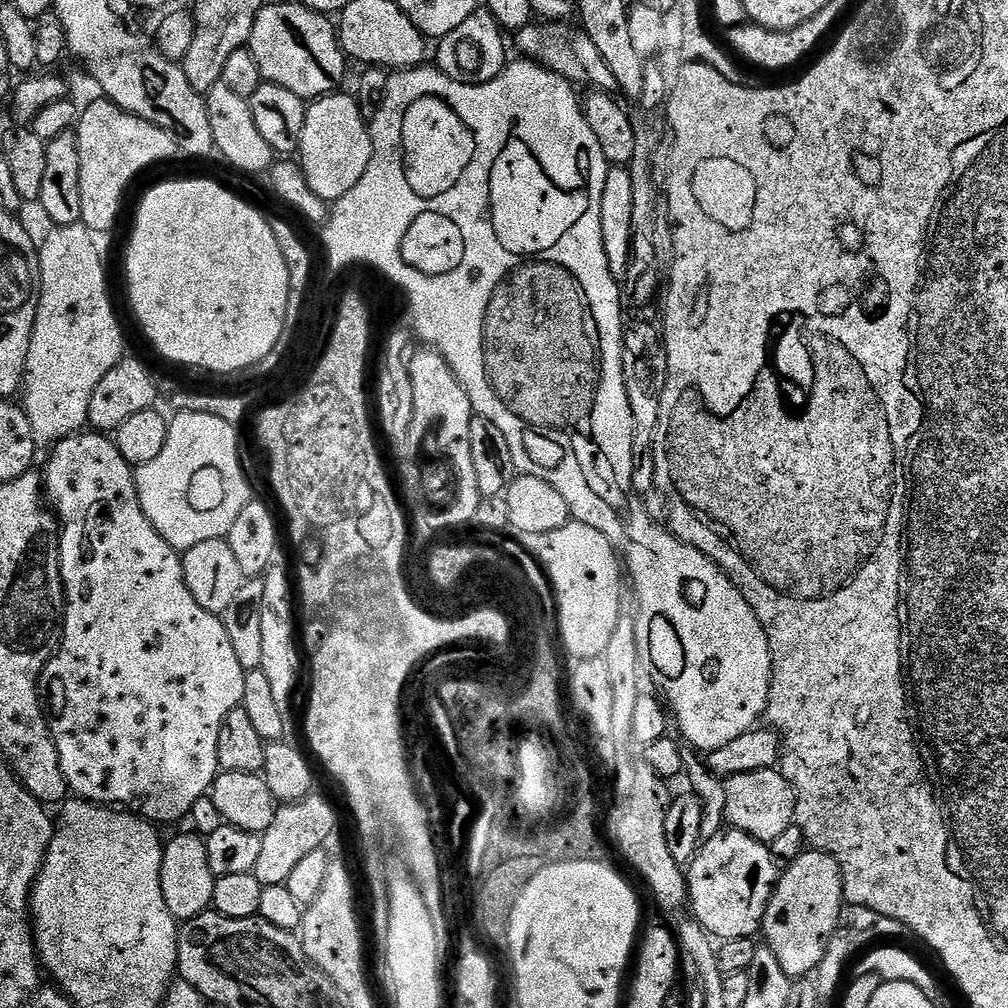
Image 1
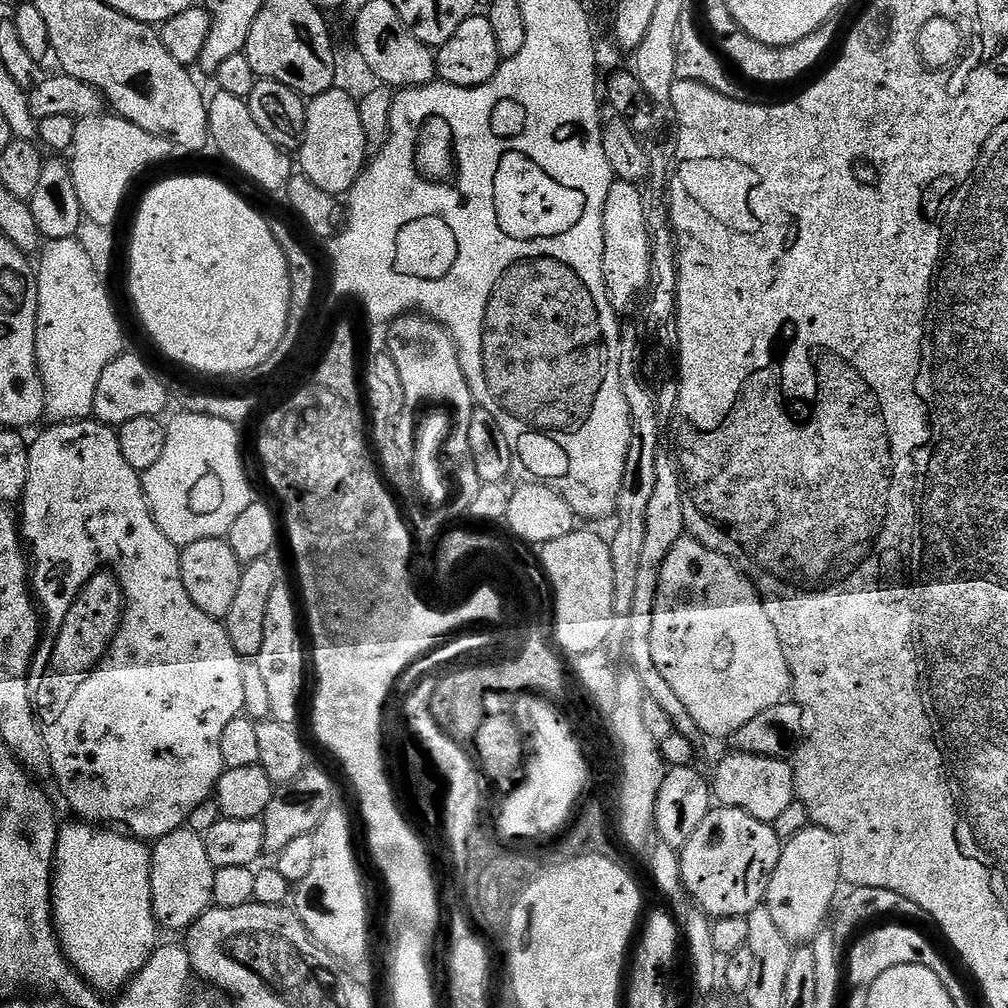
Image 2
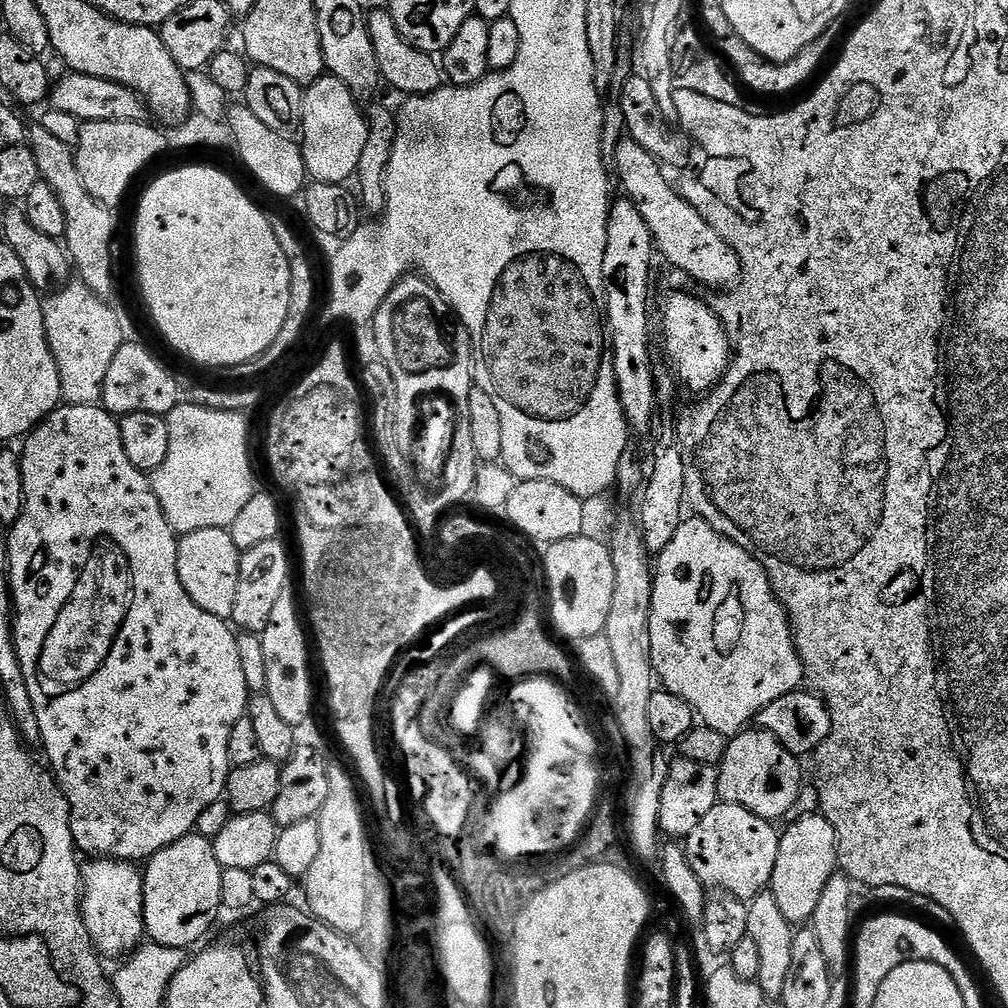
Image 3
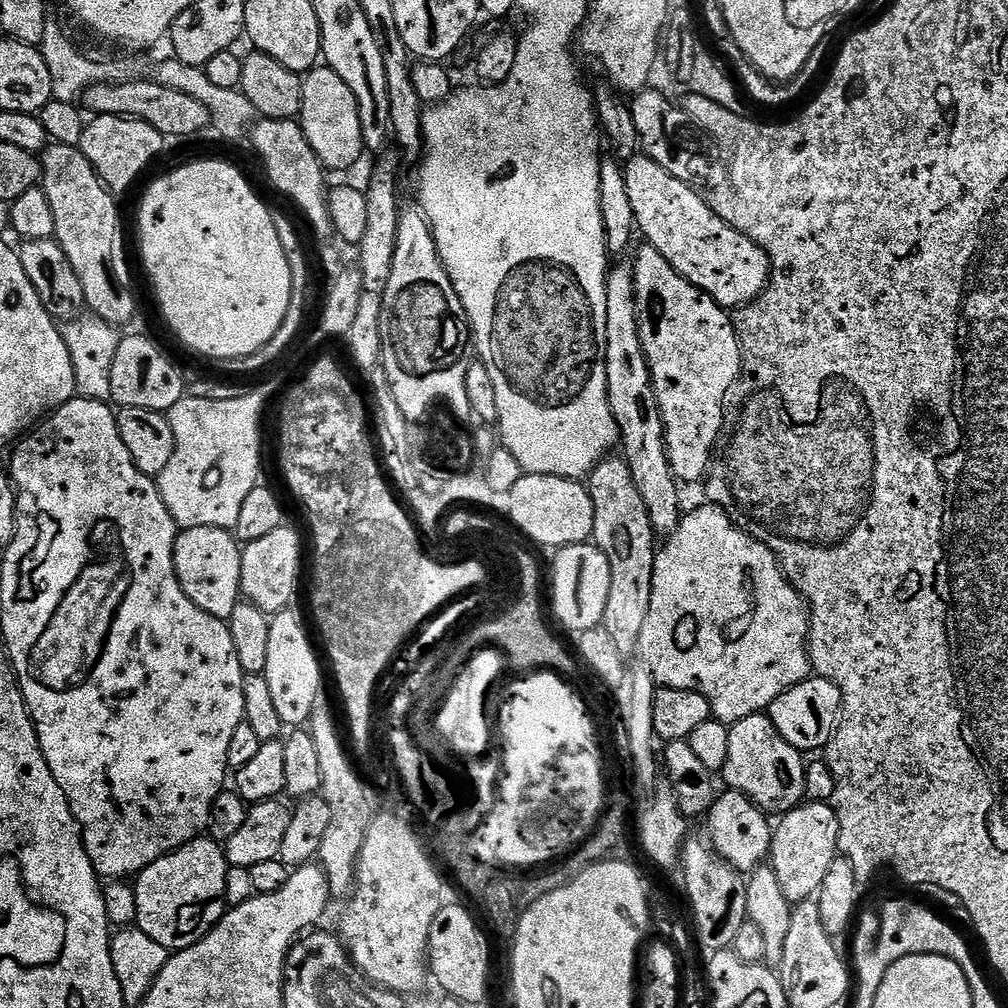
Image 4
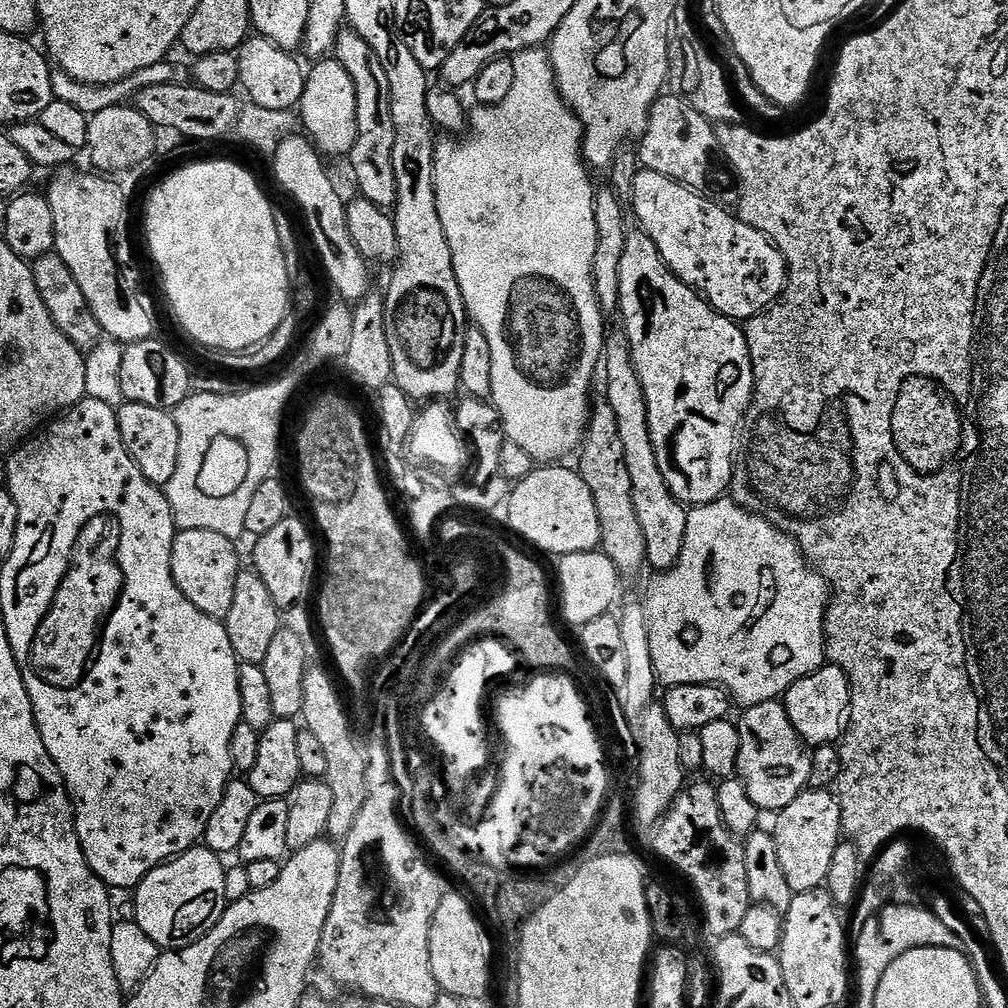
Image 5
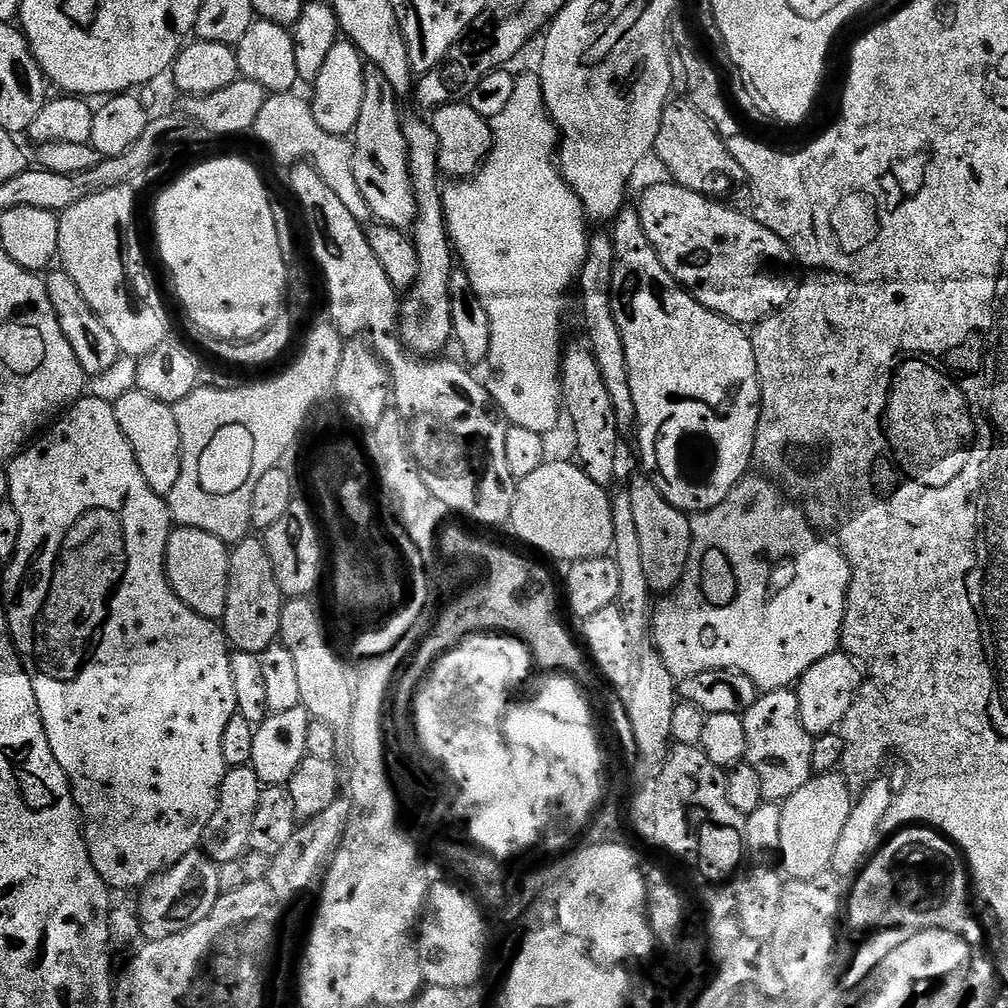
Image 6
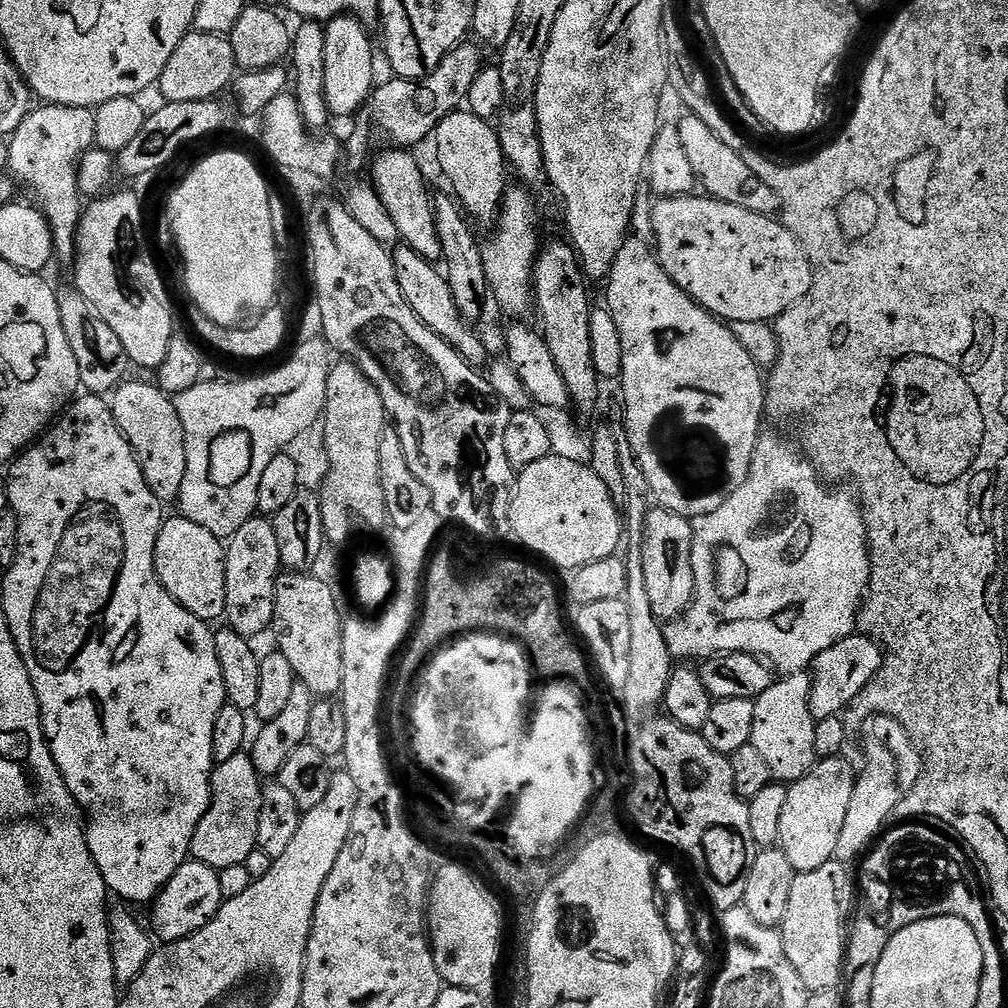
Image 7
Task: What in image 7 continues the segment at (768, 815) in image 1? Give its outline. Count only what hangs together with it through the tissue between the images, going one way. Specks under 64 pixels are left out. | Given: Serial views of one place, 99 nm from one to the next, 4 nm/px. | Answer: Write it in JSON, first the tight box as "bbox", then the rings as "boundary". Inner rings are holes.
{"bbox":[752,671,818,781],"boundary":[[[807,671],[793,672],[781,675],[770,690],[766,690],[766,694],[755,700],[752,745],[758,754],[762,754],[762,759],[777,781],[801,780],[818,762],[814,750],[817,720],[810,714],[811,689],[812,678]]]}

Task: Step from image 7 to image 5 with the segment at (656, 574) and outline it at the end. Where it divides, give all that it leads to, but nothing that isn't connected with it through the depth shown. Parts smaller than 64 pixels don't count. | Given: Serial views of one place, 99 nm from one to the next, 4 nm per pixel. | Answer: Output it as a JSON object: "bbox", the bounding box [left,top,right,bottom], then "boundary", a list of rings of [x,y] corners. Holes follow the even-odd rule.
{"bbox":[602,331,689,573],"boundary":[[[623,331],[609,335],[604,341],[602,357],[602,376],[608,379],[608,390],[604,398],[608,401],[618,420],[618,434],[625,447],[626,468],[630,473],[631,494],[634,495],[634,508],[646,538],[647,567],[656,568],[657,573],[667,572],[678,562],[682,554],[682,542],[686,538],[686,522],[689,509],[676,499],[675,494],[666,486],[662,470],[658,470],[658,458],[650,440],[649,411],[646,410],[645,394],[638,382],[638,374],[632,361],[632,347]]]}

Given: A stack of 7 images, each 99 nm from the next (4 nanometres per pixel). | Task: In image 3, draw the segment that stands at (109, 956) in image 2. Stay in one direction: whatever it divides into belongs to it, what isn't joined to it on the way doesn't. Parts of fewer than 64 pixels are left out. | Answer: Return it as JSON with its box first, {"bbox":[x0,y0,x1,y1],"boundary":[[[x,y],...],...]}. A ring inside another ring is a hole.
{"bbox":[80,858,146,958],"boundary":[[[92,858],[89,860],[92,861],[89,864],[87,861],[82,868],[84,887],[80,910],[84,914],[86,930],[92,939],[92,947],[104,958],[108,958],[108,956],[127,957],[140,947],[146,936],[144,931],[144,878],[141,869],[135,863],[126,860],[111,858]]]}

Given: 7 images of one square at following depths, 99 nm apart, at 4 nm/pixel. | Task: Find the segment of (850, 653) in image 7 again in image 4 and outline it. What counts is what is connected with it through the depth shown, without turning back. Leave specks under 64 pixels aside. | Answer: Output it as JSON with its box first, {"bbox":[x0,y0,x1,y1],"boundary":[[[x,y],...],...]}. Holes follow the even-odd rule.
{"bbox":[766,674,842,754],"boundary":[[[812,674],[807,680],[795,684],[790,690],[786,690],[766,709],[766,714],[774,722],[778,734],[790,742],[802,754],[827,749],[828,743],[836,732],[836,726],[840,723],[842,711],[842,697],[840,687],[833,680],[827,680],[821,676]]]}

